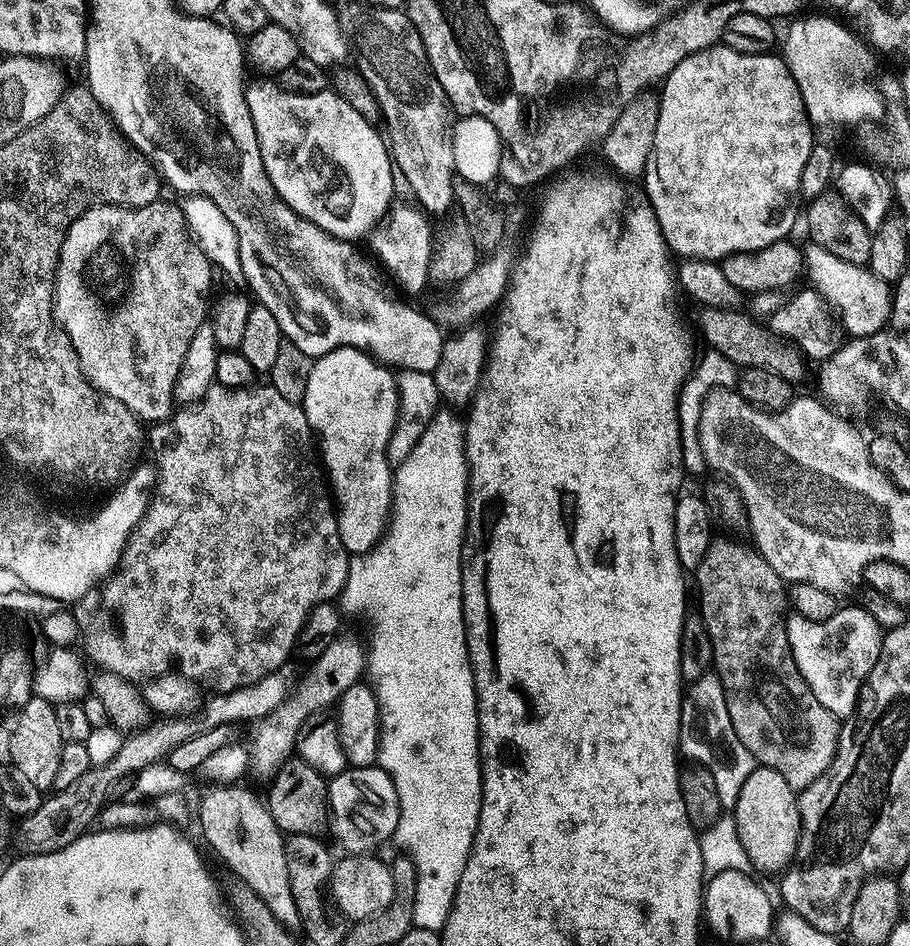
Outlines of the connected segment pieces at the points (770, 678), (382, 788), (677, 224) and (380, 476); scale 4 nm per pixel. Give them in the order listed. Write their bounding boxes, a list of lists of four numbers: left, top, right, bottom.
[[694,540,841,790],[327,766,400,854],[646,42,814,262],[302,348,400,554]]

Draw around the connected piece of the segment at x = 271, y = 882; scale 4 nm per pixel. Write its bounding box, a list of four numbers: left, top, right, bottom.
[200,782,299,926]

